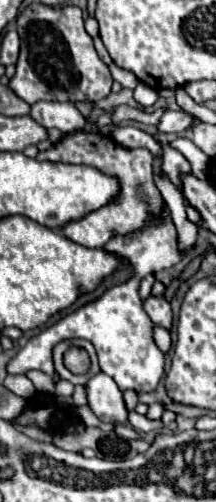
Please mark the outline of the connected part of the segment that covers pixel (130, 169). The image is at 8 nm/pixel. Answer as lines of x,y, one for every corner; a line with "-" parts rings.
77,131
67,135
63,141
53,145
49,151
41,151
37,155
39,161
63,161
63,163
77,163
77,165
93,165
101,169
107,175
113,175
121,181
121,195
117,197
115,203
109,203
107,207
101,207
81,221
73,221
63,227
63,235
79,245
91,247
91,249
101,249
109,239
117,235
129,235
133,231
143,229
153,215
163,213
163,197
159,189
153,183
153,155
147,149
125,149
111,141
109,137
101,133
87,133
87,131

